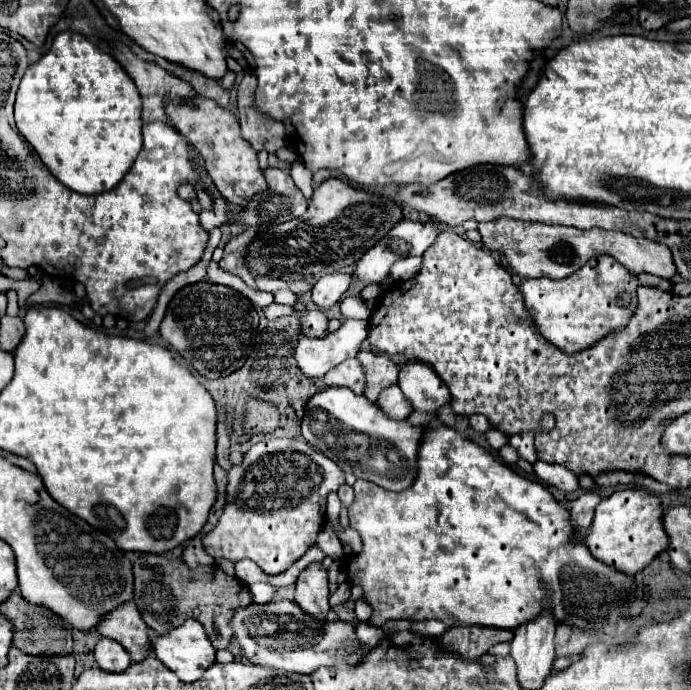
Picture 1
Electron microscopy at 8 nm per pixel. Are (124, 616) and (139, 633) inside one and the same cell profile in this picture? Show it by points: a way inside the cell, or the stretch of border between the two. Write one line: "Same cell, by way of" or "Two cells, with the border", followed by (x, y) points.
Same cell, by way of (136, 633)

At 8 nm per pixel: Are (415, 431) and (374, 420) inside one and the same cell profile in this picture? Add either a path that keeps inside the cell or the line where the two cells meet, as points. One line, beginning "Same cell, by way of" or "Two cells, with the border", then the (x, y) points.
Same cell, by way of (395, 435)

